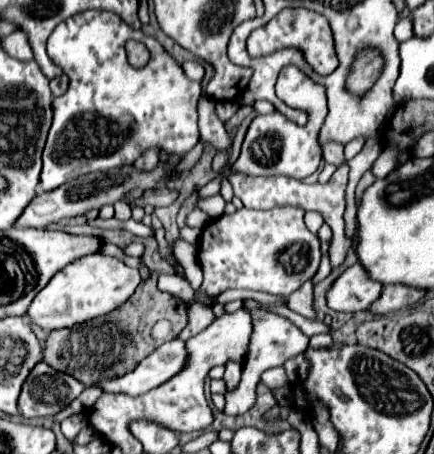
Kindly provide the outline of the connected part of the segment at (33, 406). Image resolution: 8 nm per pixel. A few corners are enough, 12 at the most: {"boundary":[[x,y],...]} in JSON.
{"boundary":[[40,361],[22,385],[26,419],[52,417],[82,391]]}

